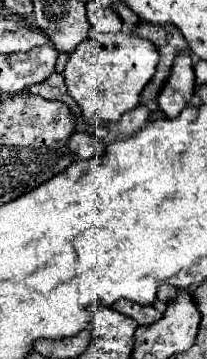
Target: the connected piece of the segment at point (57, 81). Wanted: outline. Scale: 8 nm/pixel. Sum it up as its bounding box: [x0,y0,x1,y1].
[29,72,73,104]

